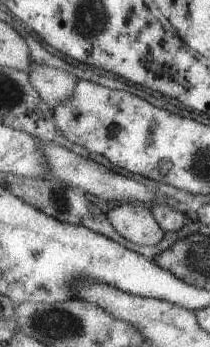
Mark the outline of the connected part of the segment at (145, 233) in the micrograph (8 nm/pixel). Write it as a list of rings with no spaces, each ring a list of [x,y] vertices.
[[[145,204],[114,206],[108,218],[126,240],[142,246],[159,245],[166,236],[166,231],[162,230],[151,209],[146,208]]]

